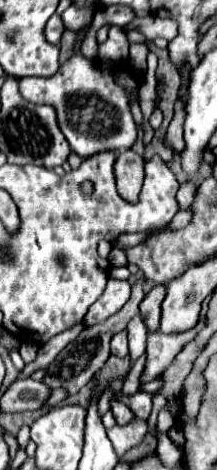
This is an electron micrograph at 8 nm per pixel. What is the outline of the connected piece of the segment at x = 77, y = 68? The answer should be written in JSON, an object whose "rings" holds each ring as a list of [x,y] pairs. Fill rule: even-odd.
{"rings":[[[88,27],[78,31],[74,43],[74,55],[58,67],[52,77],[24,77],[18,81],[20,95],[38,105],[52,105],[58,115],[58,125],[68,139],[74,153],[82,159],[102,151],[122,151],[136,143],[138,127],[130,111],[130,93],[116,81],[116,73],[104,75],[96,59],[82,55],[80,47],[88,33]]]}

